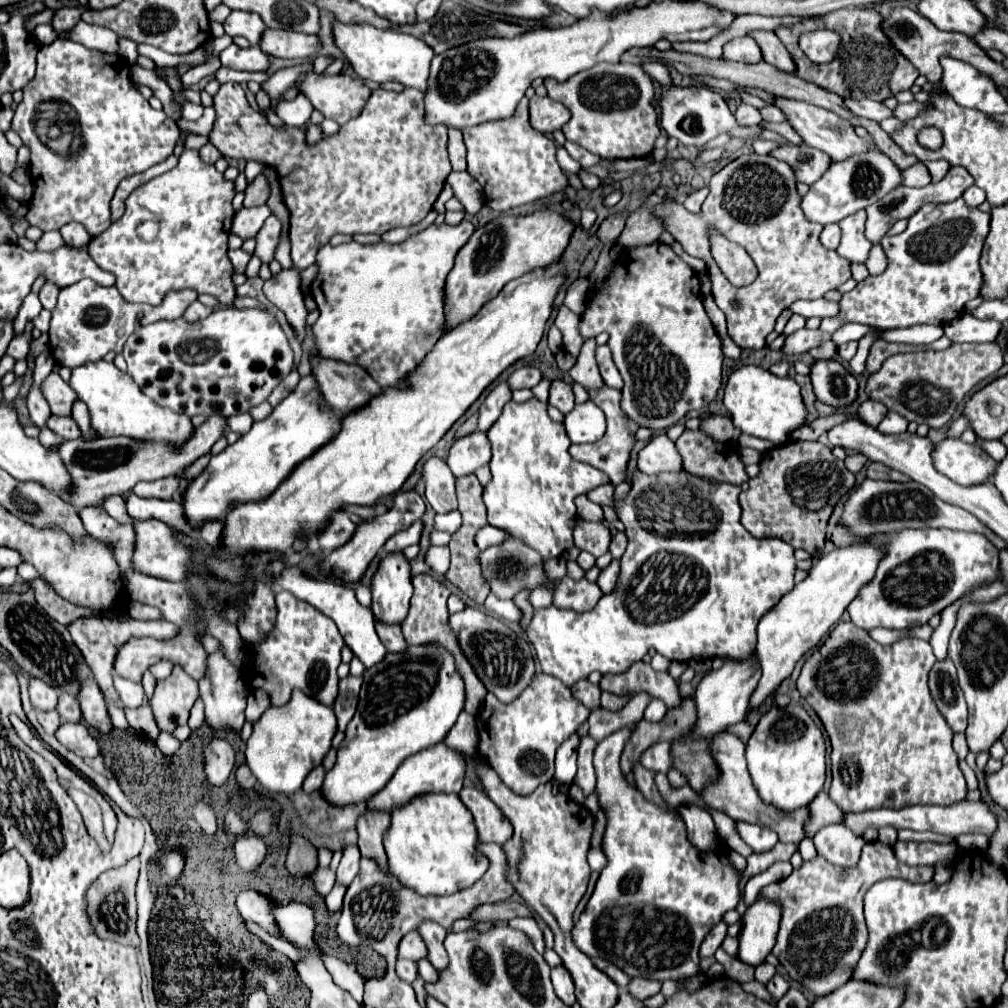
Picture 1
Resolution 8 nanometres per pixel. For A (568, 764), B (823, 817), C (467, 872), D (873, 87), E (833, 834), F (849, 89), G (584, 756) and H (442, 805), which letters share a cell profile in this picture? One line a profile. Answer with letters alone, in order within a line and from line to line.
A
B
C H
D F
E
G

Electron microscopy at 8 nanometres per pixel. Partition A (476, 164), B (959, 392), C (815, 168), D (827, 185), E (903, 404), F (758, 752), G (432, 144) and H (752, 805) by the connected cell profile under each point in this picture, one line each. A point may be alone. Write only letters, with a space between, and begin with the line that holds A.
A
B E
C
D
F
G
H

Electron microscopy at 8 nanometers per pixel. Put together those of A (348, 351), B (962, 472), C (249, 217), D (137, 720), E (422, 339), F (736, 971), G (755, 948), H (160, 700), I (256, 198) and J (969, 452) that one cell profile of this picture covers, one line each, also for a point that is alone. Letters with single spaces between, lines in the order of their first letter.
A E
B J
C
D
F
G
H
I

